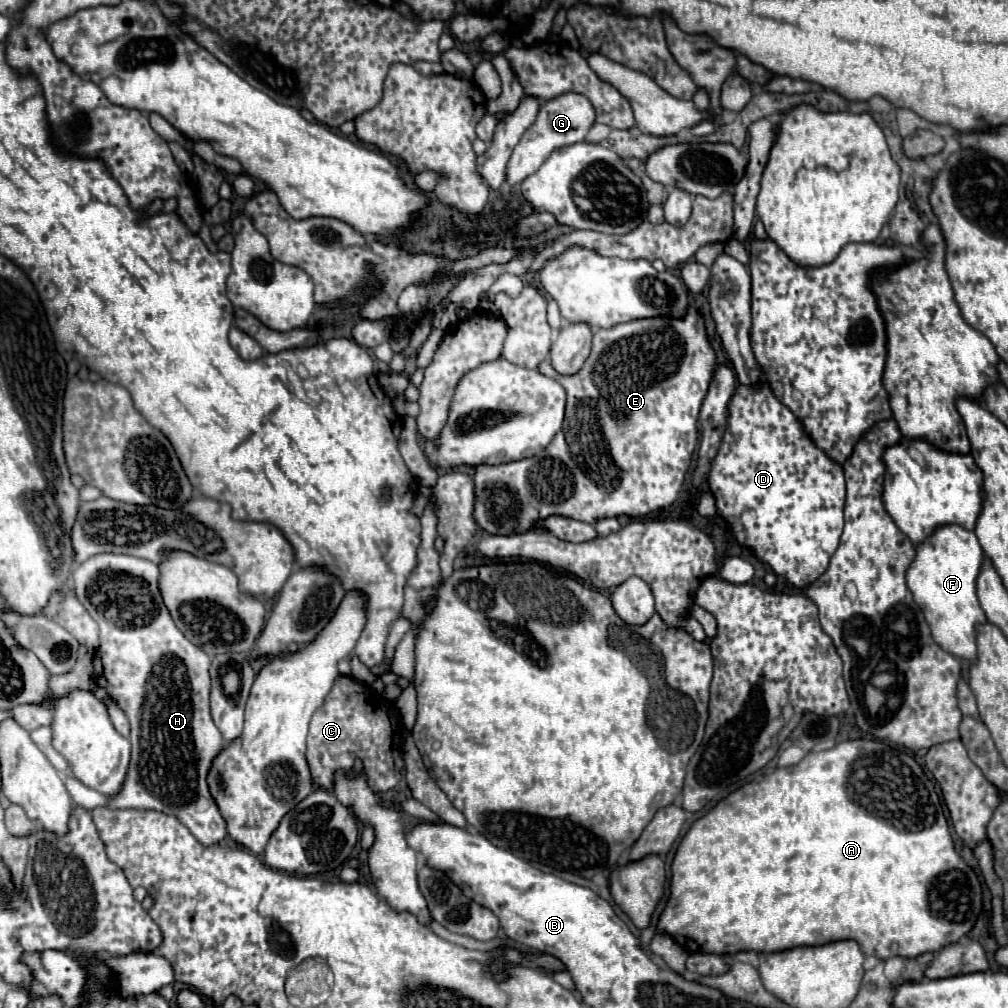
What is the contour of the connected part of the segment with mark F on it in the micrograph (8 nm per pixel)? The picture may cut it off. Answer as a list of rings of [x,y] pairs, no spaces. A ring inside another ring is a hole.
[[[949,524],[949,528],[937,528],[929,540],[923,540],[915,548],[917,556],[913,558],[913,564],[909,564],[905,580],[915,602],[925,614],[933,640],[945,652],[973,662],[977,658],[975,626],[987,622],[975,592],[975,578],[983,562],[983,548],[975,532],[957,528],[957,524]]]

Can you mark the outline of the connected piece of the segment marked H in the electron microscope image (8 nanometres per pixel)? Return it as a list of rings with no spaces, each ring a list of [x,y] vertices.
[[[123,554],[91,556],[87,562],[79,564],[73,572],[73,592],[77,600],[85,606],[89,616],[93,616],[93,620],[99,624],[101,644],[93,660],[97,672],[97,684],[107,690],[107,694],[117,702],[117,706],[129,718],[131,724],[129,740],[133,750],[131,750],[127,780],[123,784],[123,790],[117,796],[107,798],[83,786],[79,780],[71,776],[65,780],[65,786],[73,802],[77,806],[85,806],[87,810],[93,810],[97,806],[111,806],[111,808],[157,810],[157,812],[177,816],[203,846],[213,846],[225,840],[227,824],[207,786],[207,774],[213,764],[213,756],[217,756],[217,752],[225,748],[225,740],[217,730],[217,726],[213,724],[211,708],[209,708],[211,658],[203,654],[201,648],[191,644],[173,624],[173,618],[169,616],[165,602],[161,600],[159,578],[161,578],[161,570],[155,562],[141,560],[135,556],[123,556]]]

